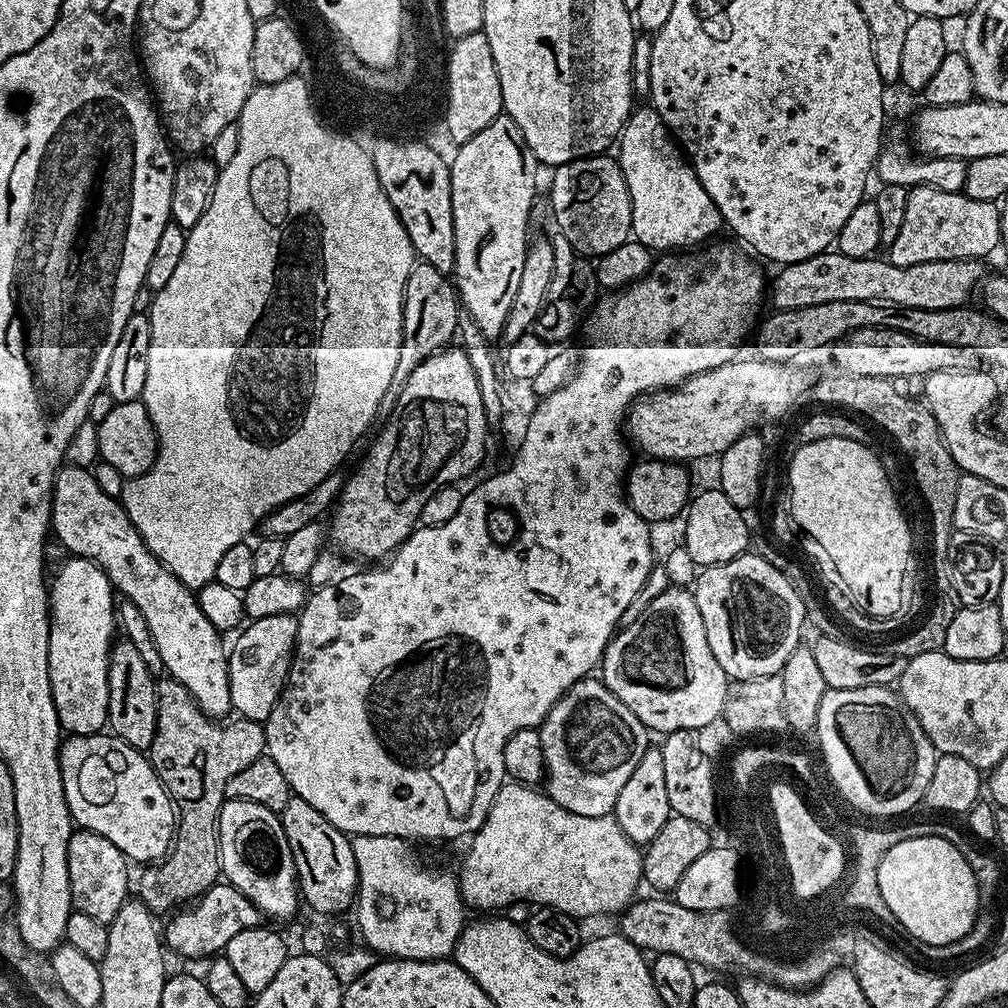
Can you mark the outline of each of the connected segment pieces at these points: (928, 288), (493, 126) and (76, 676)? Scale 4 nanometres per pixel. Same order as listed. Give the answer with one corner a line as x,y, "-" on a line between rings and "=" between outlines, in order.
839,250
820,252
814,258
785,264
770,280
770,304
776,310
798,310
802,306
822,306
822,302
874,300
897,304
899,308
946,310
962,308
969,303
972,291
985,279
980,260
935,260
914,266
894,266
886,258
859,260
=
502,114
497,120
490,122
490,126
486,126
486,130
478,130
478,134
474,134
474,138
470,138
455,150
457,151
456,157
451,157
450,160
452,170
452,213
454,214
454,266
452,267
454,287
463,311
468,312
470,318
474,318
478,330
482,330
482,334
486,334
489,342
496,342
496,339
499,341
503,337
506,314
510,314
510,306
514,303
514,294
518,294
518,282
522,279
522,270
526,266
526,254
530,243
528,219
532,216
532,203
536,200
536,168
538,169
538,161
536,155
526,146
526,138
522,138
522,130
518,130
518,126
506,114
=
68,558
68,561
60,568
60,573
56,576
56,581
50,584
50,624
54,629
54,642
48,646
48,669
50,670
50,686
52,687
52,697
56,703
56,713
60,715
60,726
65,733
68,734
96,734
101,731
101,726
107,725
107,666
108,653
112,649
114,636
112,631
118,628
118,600
114,595
114,589
108,576
97,564
89,560
81,560
79,558

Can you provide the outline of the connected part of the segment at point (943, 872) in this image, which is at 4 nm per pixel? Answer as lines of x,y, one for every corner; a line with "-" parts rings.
934,836
907,838
905,841
898,842
896,846
890,847
890,850
887,850
885,857
882,858
881,865
878,866
878,887
882,892
882,898
885,899
887,906
893,912
895,923
899,926
901,924
914,939
920,940
919,943
921,945
933,944
936,947
944,947
947,944
956,943
967,935
980,916
979,912
980,907
982,907
982,901
978,894
978,882
974,882
974,870
970,870
970,862
966,862
966,858
962,858
958,846
951,845
950,842
946,842
944,838

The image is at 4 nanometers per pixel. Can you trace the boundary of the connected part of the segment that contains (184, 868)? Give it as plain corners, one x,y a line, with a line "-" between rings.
164,678
157,683
156,704
157,730
150,749
150,759
152,769
158,774
158,778
164,784
164,788
178,809
178,823
167,856
155,866
145,867
141,871
144,873
140,876
138,896
148,907
149,912
153,914
164,912
167,908
175,909
177,906
187,905
217,883
218,877
221,875
218,855
220,847
218,825
220,808
226,799
224,791
230,778
234,778
234,774
238,774
238,770
246,770
246,766
250,766
250,762
254,762
266,752
263,723
243,718
217,722
198,707
196,699
188,693
186,686
182,686
177,680

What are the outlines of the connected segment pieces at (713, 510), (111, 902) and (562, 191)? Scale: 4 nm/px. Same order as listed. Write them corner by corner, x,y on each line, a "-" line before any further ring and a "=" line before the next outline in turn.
712,486
705,492
697,491
691,497
683,517
684,541
682,547
700,568
709,568
745,555
750,548
750,527
744,521
745,513
719,487
=
83,830
73,831
68,843
68,873
73,909
90,914
90,918
103,924
114,922
118,910
130,899
128,867
128,857
122,854
122,850
118,850
118,846
114,846
114,842
110,842
110,838
102,838
102,834
=
601,154
598,156
583,156
581,160
571,160
569,164
561,164
555,169
556,172
552,176
552,216
556,219
555,227
564,235
566,242
570,242
570,246
574,246
574,250
581,256
589,258
599,258
610,254
610,250
618,250
618,246
622,246
632,236
632,203
630,202
630,194
626,186
626,178
622,174
619,163
615,159
611,160
611,155

